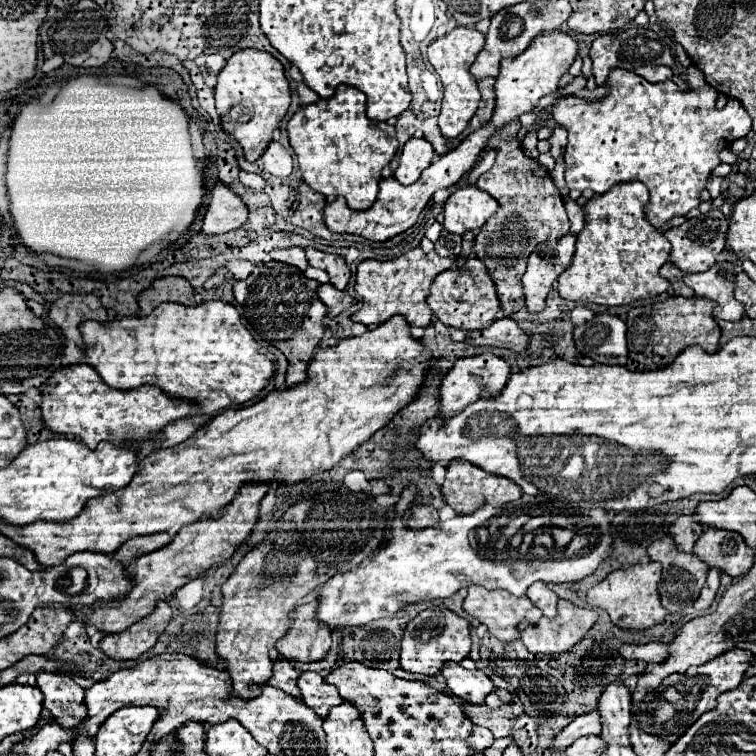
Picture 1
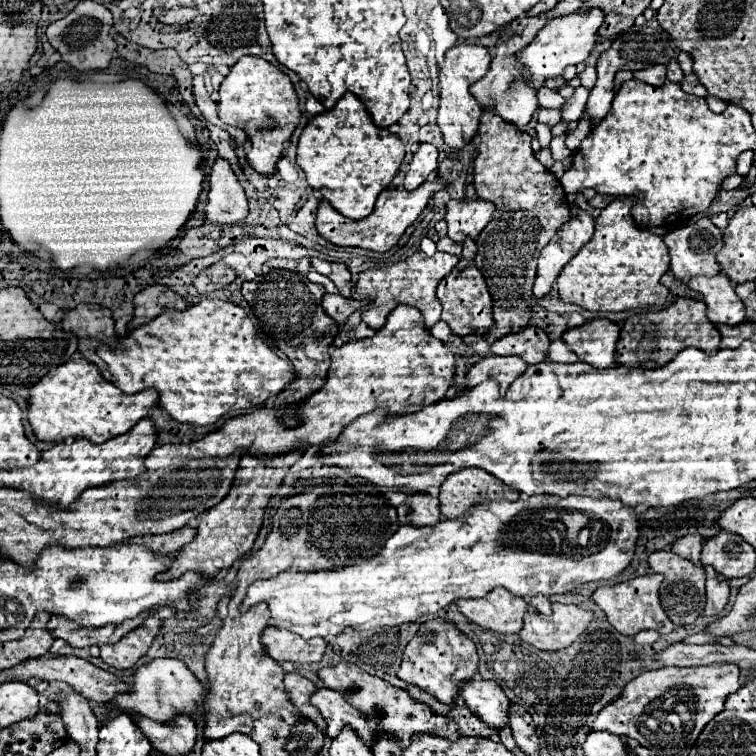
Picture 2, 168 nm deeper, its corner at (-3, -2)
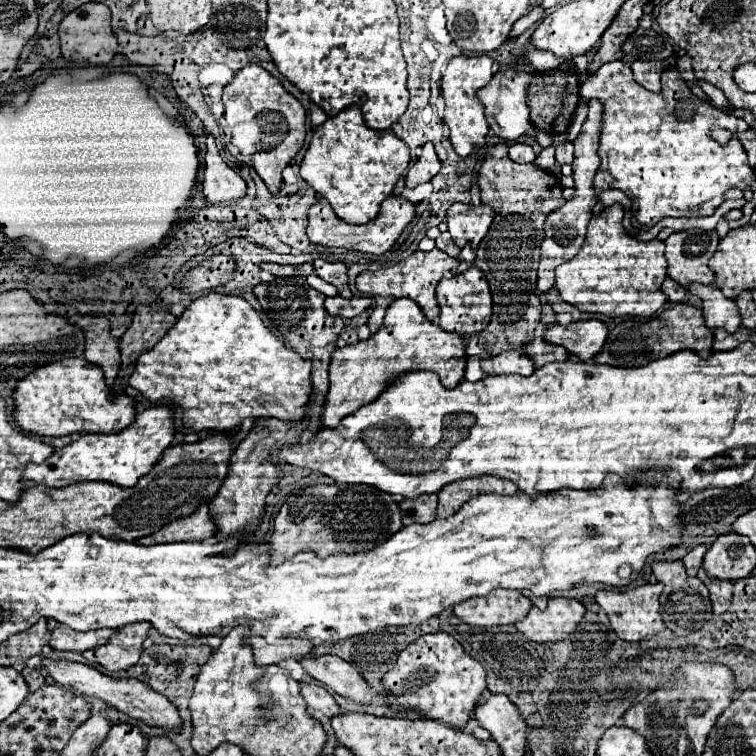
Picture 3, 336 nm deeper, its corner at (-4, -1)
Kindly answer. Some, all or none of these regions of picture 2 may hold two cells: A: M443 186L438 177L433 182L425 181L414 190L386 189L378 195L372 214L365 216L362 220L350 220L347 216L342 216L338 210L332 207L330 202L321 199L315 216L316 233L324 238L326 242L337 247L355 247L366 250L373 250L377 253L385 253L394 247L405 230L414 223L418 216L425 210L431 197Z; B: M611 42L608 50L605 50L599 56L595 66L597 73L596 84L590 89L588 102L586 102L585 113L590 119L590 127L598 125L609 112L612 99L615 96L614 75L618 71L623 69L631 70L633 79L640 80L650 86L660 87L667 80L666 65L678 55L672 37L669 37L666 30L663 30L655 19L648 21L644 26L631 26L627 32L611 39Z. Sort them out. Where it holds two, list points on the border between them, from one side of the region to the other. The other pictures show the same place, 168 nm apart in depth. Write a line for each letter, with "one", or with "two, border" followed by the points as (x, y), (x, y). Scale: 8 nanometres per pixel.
A: one
B: two, border (665, 65), (655, 63), (645, 68), (637, 69), (632, 74)

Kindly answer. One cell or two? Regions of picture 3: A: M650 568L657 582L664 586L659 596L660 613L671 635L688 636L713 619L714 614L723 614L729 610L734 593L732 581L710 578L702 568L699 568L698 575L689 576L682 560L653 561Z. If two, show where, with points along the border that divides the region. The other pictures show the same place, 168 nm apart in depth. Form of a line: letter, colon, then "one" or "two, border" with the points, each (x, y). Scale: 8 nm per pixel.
A: two, border (695, 576), (708, 590), (711, 612), (713, 614)

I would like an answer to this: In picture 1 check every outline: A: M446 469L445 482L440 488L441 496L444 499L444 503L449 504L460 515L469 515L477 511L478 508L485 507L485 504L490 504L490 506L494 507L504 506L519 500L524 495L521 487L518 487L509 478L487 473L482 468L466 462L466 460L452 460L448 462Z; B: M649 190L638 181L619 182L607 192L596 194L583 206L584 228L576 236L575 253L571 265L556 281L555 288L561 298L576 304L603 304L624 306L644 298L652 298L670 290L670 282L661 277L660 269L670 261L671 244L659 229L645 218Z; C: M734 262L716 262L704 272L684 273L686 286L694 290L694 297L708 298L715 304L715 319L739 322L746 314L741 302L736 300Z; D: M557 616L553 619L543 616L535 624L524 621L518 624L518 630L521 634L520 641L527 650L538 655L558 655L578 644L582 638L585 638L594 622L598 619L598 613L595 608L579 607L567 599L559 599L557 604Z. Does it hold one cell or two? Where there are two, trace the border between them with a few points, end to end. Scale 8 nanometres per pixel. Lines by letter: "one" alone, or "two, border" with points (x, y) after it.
A: one
B: one
C: one
D: one

